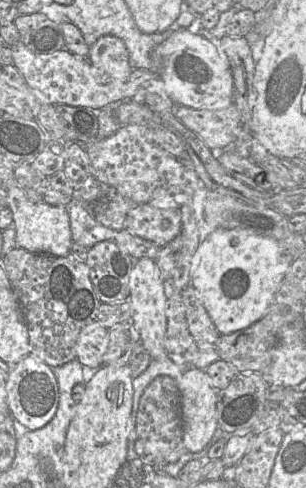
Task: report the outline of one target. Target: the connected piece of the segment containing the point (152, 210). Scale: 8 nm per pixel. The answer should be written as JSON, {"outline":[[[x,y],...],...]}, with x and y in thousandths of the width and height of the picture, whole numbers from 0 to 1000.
{"outline":[[[490,416],[444,418],[415,436],[402,465],[431,482],[526,508],[588,477],[588,428],[520,426]]]}

